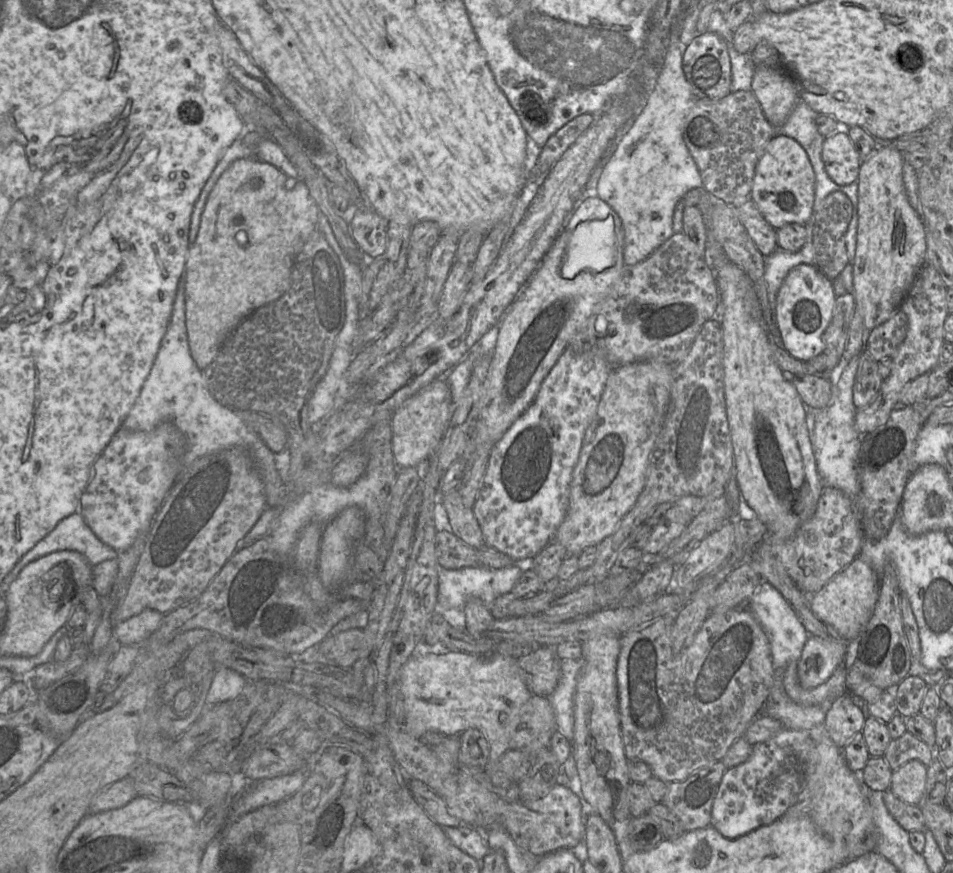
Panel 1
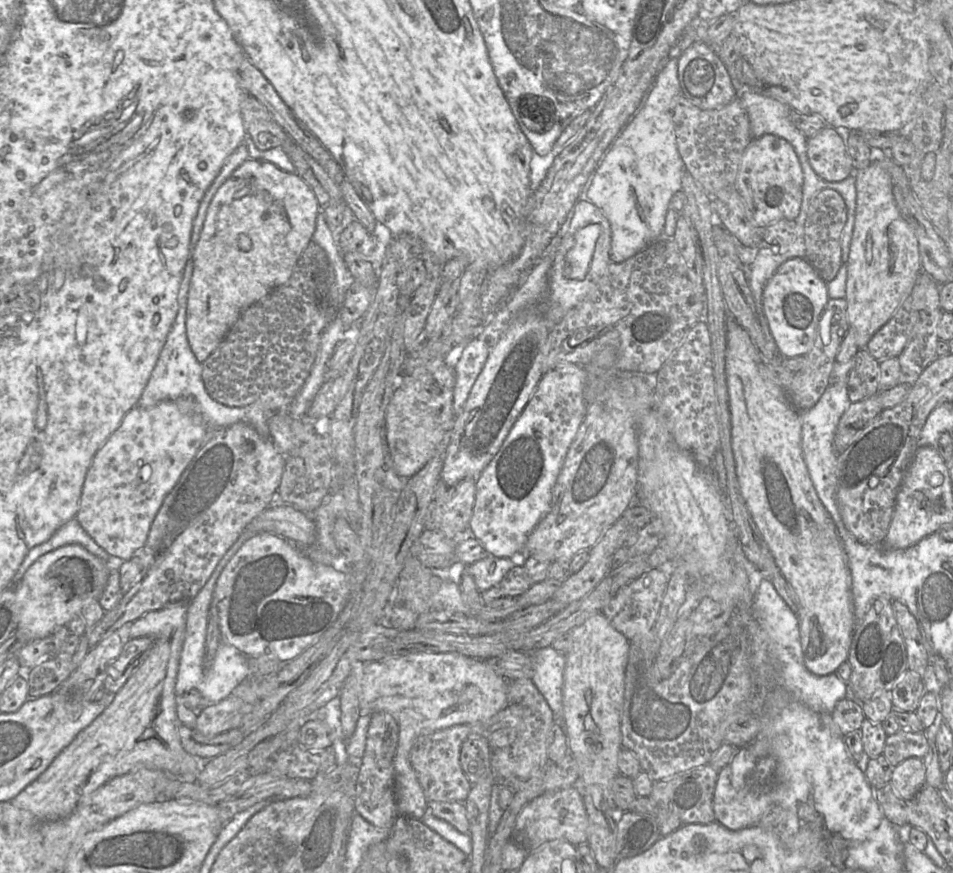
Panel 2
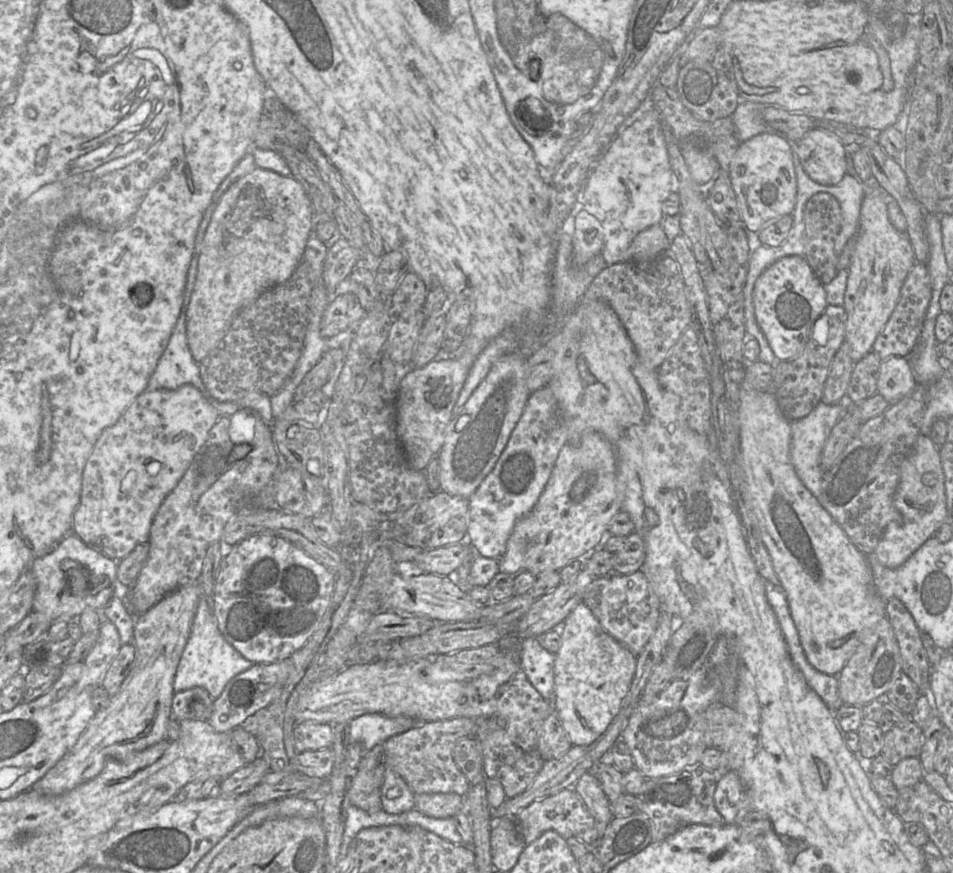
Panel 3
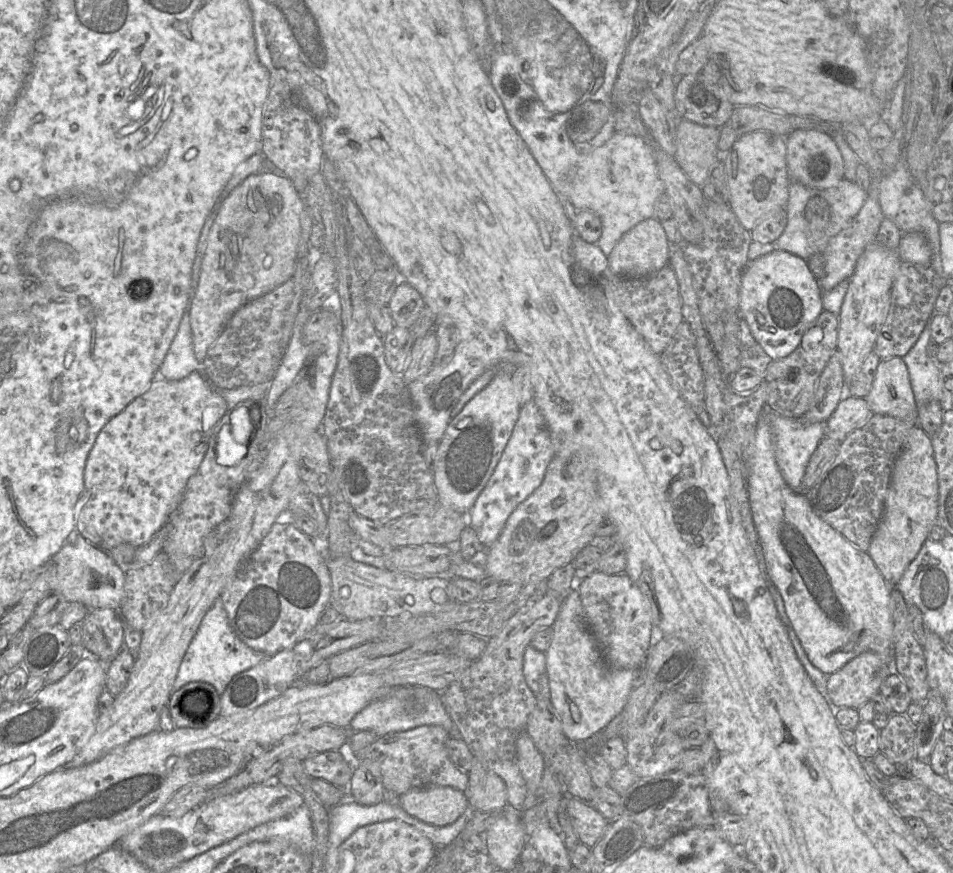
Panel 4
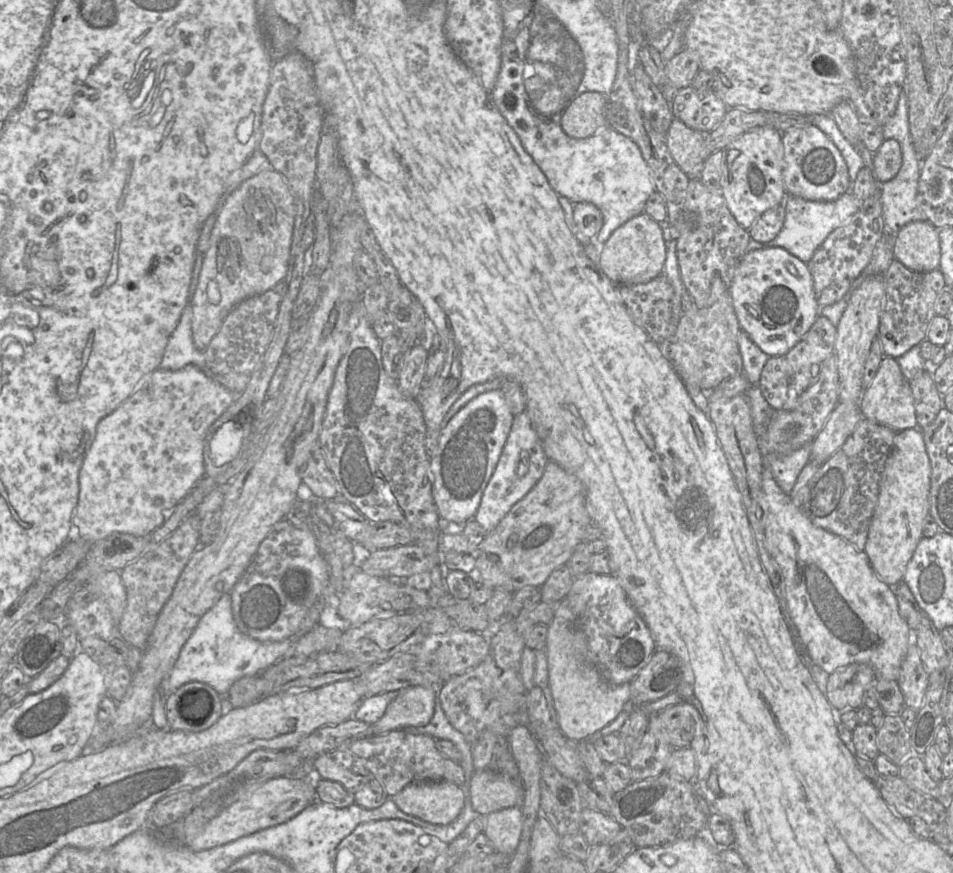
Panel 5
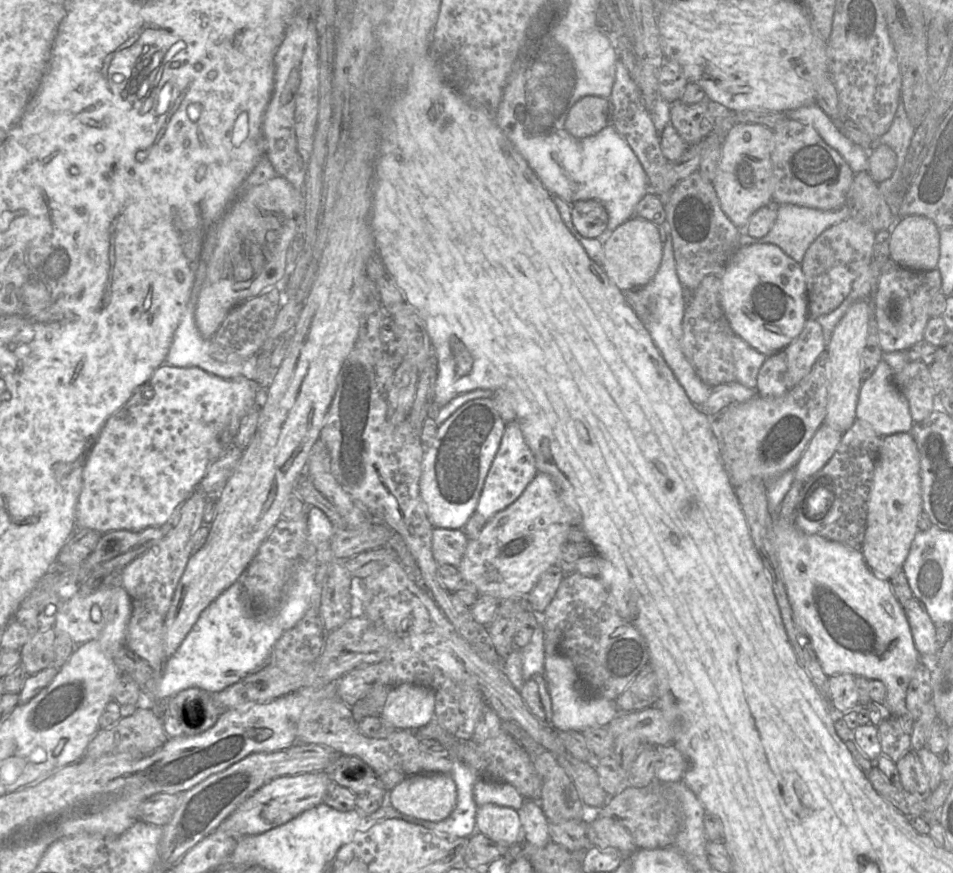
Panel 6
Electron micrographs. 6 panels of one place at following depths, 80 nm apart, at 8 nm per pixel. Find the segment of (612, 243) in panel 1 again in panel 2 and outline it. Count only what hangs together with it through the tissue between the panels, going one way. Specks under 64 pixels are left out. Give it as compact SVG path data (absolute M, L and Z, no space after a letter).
M589 224L577 231L575 244L566 257L565 272L569 278L583 279L589 270L601 227Z

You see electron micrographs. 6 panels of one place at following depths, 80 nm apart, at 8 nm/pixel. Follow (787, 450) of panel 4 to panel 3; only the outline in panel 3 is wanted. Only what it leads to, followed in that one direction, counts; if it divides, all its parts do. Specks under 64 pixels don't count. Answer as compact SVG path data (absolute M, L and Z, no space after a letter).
M819 402L805 417L791 421L790 460L803 485L818 498L824 479L825 469L821 465L821 454L825 442L838 420L846 411L846 402L825 404Z

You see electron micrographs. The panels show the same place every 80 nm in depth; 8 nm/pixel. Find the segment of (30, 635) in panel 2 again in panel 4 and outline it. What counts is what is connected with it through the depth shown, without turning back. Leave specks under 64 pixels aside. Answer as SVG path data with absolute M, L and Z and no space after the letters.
M73 531L51 558L56 569L54 591L65 601L80 602L88 611L110 608L119 612L124 597L124 569L117 565L108 552L86 541Z

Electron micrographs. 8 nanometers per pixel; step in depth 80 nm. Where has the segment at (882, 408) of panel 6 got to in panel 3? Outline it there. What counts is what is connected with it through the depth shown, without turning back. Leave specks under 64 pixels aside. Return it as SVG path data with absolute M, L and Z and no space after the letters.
M894 356L880 363L877 393L890 404L910 394L916 381L905 357Z

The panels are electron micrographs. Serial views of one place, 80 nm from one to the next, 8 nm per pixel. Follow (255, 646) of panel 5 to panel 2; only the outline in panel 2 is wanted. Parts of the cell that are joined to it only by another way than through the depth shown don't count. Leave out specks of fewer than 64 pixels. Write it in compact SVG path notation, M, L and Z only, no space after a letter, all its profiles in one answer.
M244 531L237 541L230 547L230 549L226 552L226 554L222 557L220 562L218 563L216 569L214 570L213 574L210 577L210 581L203 586L202 589L198 592L198 594L193 598L193 600L188 604L187 610L187 618L186 618L186 632L185 638L183 641L180 657L179 657L179 665L175 680L175 687L174 692L176 696L176 704L177 704L177 697L184 693L189 692L190 690L197 690L202 697L208 703L216 703L220 700L227 697L231 691L241 682L243 681L247 675L249 674L249 664L248 664L248 657L245 656L240 650L235 648L234 646L230 645L229 643L223 641L216 653L216 656L212 662L212 664L207 667L204 663L204 656L205 656L205 644L206 644L206 635L207 635L207 624L212 617L211 614L211 602L212 602L212 592L215 588L216 581L218 579L219 574L221 573L224 566L227 564L229 559L240 549L240 547L250 538L255 535L252 531Z

